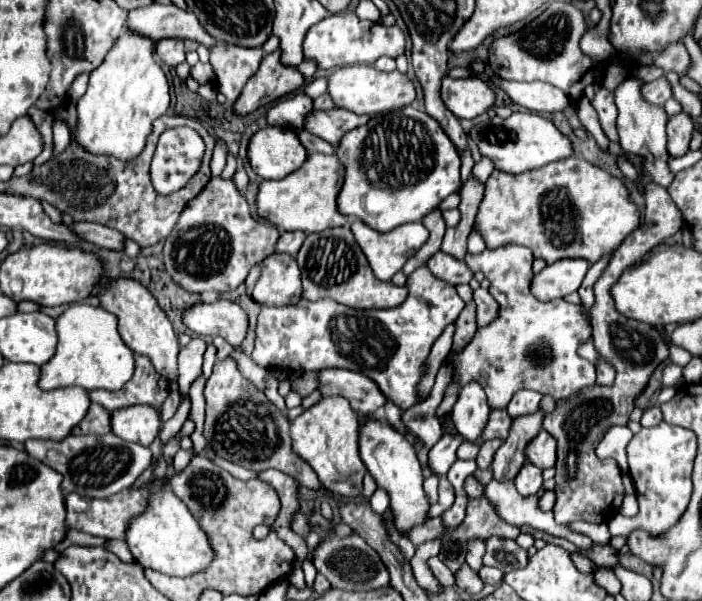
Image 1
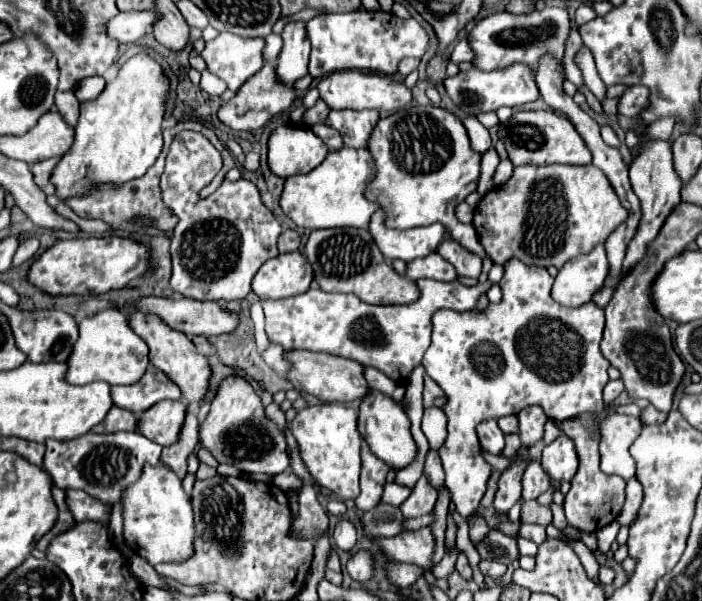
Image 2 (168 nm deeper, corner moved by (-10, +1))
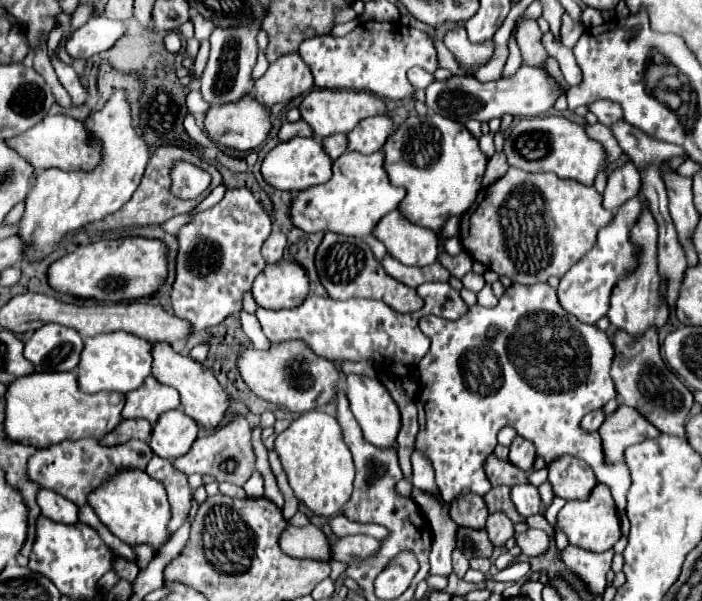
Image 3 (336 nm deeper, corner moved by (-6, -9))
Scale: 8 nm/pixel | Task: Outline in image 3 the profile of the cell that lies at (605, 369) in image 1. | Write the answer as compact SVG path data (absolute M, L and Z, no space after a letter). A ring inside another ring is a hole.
M600 408L600 410L596 410L596 412L590 412L590 414L582 420L582 424L584 424L582 428L588 430L588 432L590 432L590 430L598 430L598 428L604 424L604 420L606 420L606 412Z

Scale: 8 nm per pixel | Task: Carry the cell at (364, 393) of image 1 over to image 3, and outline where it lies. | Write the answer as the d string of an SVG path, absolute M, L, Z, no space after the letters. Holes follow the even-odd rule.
M300 340L272 344L268 352L258 352L252 348L242 350L238 358L238 370L256 396L294 414L330 404L336 398L336 388L342 380L340 370L330 360L316 356Z

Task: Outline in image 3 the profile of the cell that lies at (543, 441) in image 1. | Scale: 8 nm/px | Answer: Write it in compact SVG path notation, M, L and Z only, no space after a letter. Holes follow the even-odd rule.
M560 456L560 460L548 464L548 482L552 484L552 490L556 496L560 496L564 500L582 500L594 488L596 476L594 476L592 468L588 464L584 464L584 460L576 460L574 456Z

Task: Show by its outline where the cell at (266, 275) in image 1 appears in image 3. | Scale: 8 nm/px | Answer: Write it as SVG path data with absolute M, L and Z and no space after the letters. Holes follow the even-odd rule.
M280 260L268 264L252 286L252 296L260 308L296 308L308 294L308 276L296 262Z

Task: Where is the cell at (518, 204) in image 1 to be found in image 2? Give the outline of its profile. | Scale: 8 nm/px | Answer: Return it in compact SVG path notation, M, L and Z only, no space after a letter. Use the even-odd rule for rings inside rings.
M550 164L550 166L516 166L512 178L502 184L494 186L484 198L478 202L474 210L472 226L476 234L492 258L494 264L504 264L510 258L518 258L530 266L556 266L562 268L564 262L578 254L588 254L592 246L606 242L608 234L628 218L624 206L610 186L608 178L596 166L564 166L564 164Z

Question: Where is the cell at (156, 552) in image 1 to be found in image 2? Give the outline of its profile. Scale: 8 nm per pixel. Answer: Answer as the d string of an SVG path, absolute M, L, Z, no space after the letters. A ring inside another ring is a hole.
M168 466L142 468L140 478L122 492L122 518L126 544L152 566L160 562L182 562L192 556L194 542L194 516L192 504L182 490L180 478L168 470Z

